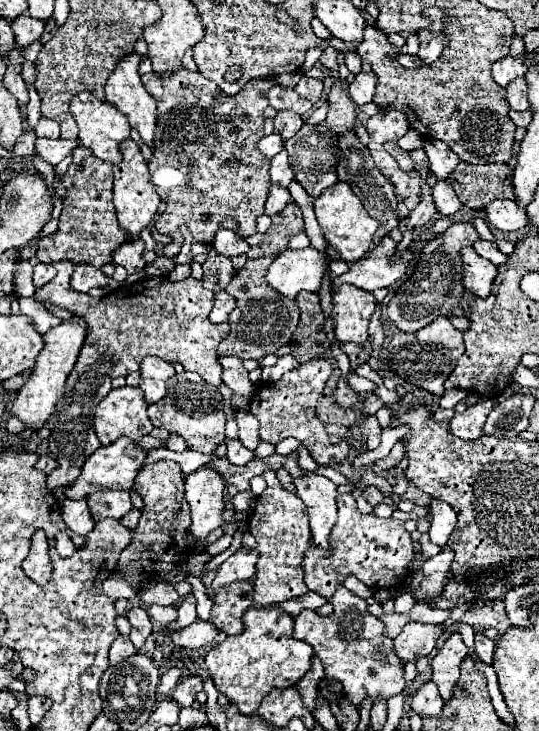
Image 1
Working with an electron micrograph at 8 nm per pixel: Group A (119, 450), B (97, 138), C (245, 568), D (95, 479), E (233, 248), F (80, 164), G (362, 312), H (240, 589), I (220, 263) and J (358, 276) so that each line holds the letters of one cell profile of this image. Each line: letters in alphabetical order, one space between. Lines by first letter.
A D
B
C
E
F
G
H
I
J

